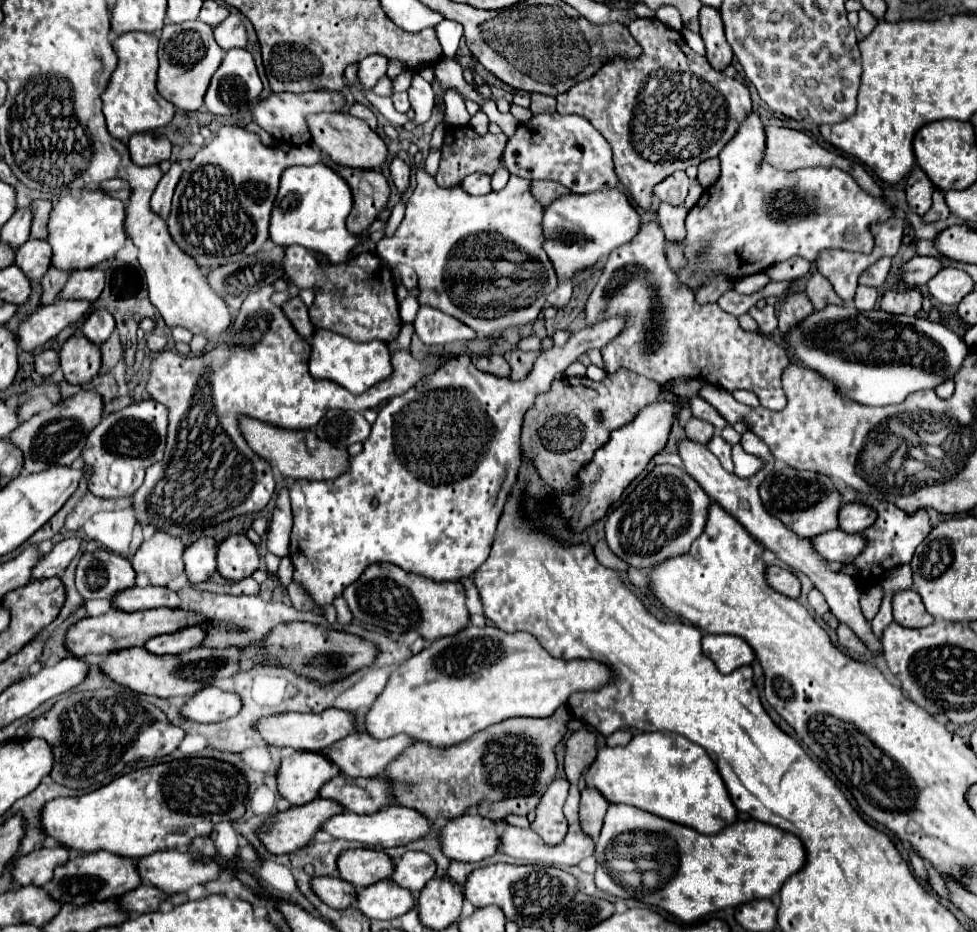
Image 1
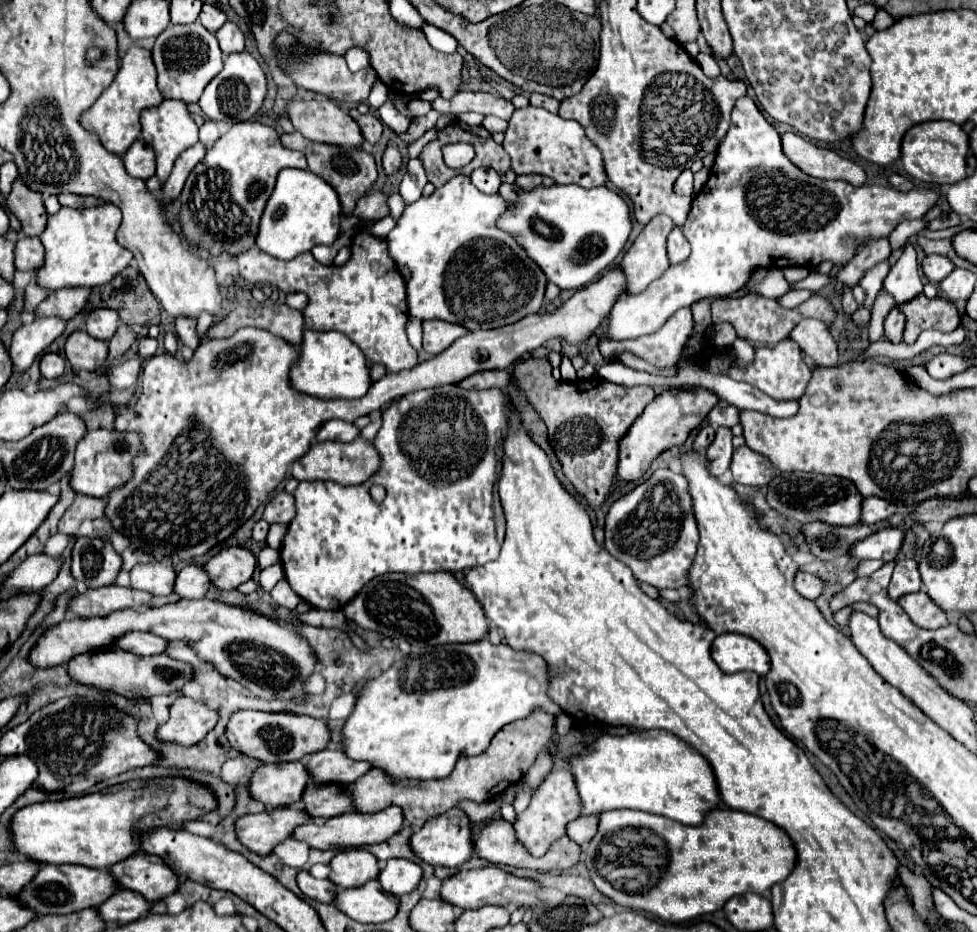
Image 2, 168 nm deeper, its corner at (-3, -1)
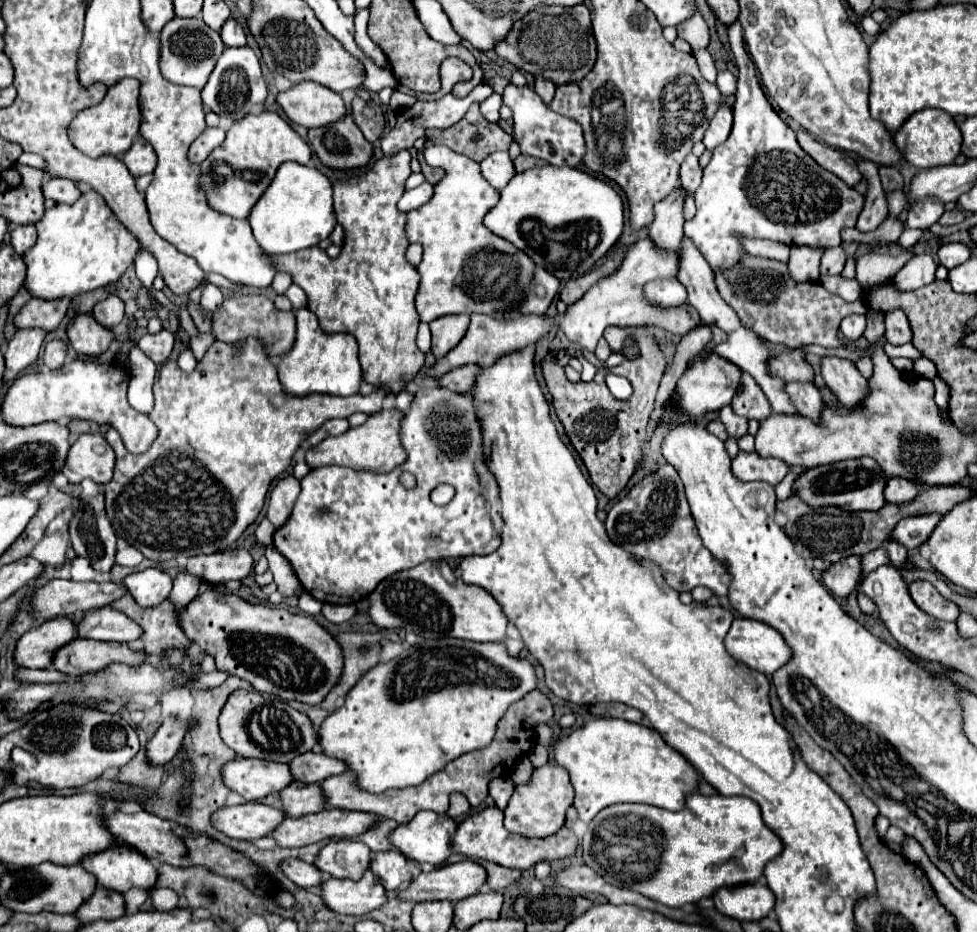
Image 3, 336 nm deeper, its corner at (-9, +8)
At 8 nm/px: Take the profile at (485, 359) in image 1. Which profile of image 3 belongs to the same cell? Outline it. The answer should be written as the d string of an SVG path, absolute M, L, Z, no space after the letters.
M465 365L465 367L459 367L459 369L453 369L449 373L445 373L439 383L451 391L461 391L461 393L467 393L475 387L475 379L479 375L481 367L477 365Z

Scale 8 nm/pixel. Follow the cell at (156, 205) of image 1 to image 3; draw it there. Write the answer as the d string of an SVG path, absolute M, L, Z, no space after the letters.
M207 127L193 143L191 143L191 147L189 147L189 159L191 159L191 163L203 163L205 159L207 159L207 155L215 149L215 147L219 147L221 143L223 143L223 139L225 139L225 131L223 129L219 129L219 127Z

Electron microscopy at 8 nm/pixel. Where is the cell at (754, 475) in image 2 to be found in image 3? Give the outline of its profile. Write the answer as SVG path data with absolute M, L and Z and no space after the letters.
M739 451L731 469L741 481L765 481L769 485L777 485L787 475L787 465L783 461L775 457L761 457L755 451Z

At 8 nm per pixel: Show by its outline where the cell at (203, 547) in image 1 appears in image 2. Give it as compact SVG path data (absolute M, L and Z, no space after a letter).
M187 564L175 580L175 594L179 594L179 598L203 598L205 592L209 590L209 576L205 576L203 566L197 564Z

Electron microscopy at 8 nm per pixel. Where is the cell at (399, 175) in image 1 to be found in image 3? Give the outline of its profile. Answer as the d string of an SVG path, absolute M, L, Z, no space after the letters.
M483 81L483 83L479 83L479 85L477 85L467 97L463 97L463 99L457 99L457 97L453 97L453 95L445 95L445 97L437 99L437 101L419 101L419 103L415 103L413 107L405 109L405 111L401 111L401 113L397 115L397 125L395 125L395 127L383 137L383 141L381 141L383 153L385 153L385 155L395 155L395 153L399 153L401 149L413 147L413 143L415 143L419 137L423 137L427 129L433 129L433 127L445 129L445 127L455 125L455 123L467 113L467 109L469 109L473 103L483 103L483 101L485 101L489 95L493 95L493 93L495 93L493 87Z

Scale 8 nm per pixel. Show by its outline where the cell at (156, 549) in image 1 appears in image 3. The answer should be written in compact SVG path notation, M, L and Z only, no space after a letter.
M149 567L145 571L131 573L123 579L129 593L137 599L143 607L159 605L171 593L171 575L159 567Z

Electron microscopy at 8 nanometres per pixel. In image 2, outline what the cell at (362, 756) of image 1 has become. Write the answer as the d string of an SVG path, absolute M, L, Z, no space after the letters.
M321 750L315 754L309 754L305 760L305 768L315 784L351 784L353 780L361 778L367 770L369 764L365 762L351 762L345 752L329 752Z

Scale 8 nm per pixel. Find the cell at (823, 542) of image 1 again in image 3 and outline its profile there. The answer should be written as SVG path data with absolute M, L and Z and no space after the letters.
M919 515L919 517L901 519L895 531L891 531L891 541L903 543L903 547L907 549L915 549L929 539L937 521L939 521L939 515Z

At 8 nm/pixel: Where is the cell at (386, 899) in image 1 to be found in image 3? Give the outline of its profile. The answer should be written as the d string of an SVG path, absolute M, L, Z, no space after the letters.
M367 871L359 881L351 879L327 879L323 885L323 901L327 907L341 915L367 915L373 909L379 909L387 901L387 891L375 879L371 871Z

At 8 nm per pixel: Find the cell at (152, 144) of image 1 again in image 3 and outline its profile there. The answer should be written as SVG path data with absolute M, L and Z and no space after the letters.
M137 137L131 145L131 149L123 155L123 163L131 171L133 177L141 177L145 173L153 173L157 167L157 155L153 147L143 139Z

